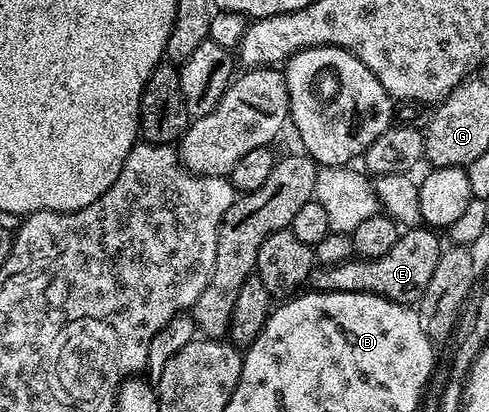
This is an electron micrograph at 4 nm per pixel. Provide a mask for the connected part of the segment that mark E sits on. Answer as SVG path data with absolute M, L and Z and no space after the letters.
M404 229L399 235L397 244L385 252L380 258L352 260L336 266L316 268L311 271L309 286L312 291L320 294L333 292L361 292L376 294L391 302L400 302L403 306L418 303L419 297L429 288L429 280L433 276L433 268L437 268L441 243L434 229L423 230Z

